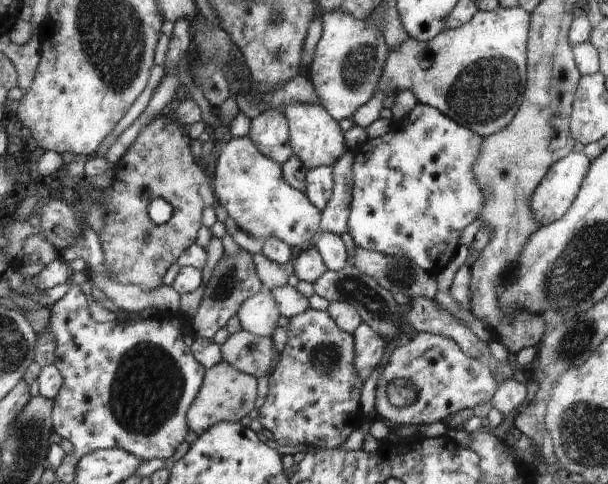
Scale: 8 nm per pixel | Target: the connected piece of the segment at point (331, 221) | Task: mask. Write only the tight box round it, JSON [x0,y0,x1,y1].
[322,149,352,236]

